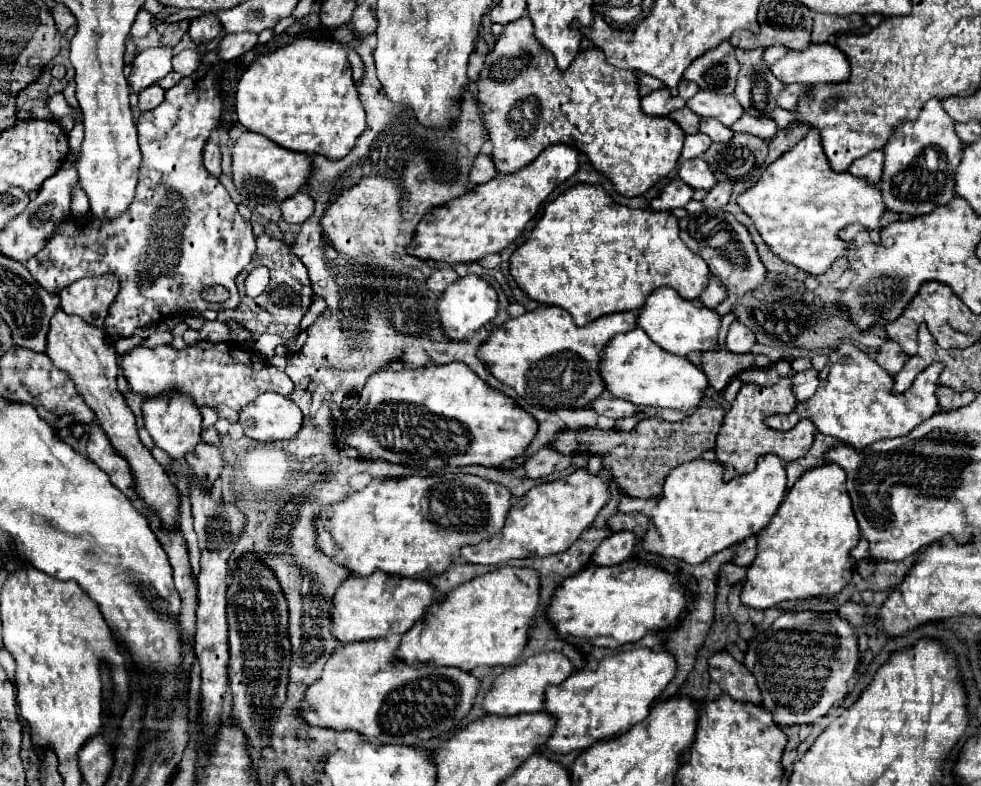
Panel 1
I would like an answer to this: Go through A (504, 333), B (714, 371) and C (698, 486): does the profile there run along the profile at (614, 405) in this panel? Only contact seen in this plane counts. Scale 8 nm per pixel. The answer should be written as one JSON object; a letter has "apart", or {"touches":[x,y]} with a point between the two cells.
{"A":{"touches":[598,397]},"B":"apart","C":"apart"}

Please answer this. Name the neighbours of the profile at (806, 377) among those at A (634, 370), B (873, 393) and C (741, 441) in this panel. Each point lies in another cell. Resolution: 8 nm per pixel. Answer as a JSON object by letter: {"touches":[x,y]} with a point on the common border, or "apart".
{"A":"apart","B":{"touches":[809,397]},"C":{"touches":[792,390]}}

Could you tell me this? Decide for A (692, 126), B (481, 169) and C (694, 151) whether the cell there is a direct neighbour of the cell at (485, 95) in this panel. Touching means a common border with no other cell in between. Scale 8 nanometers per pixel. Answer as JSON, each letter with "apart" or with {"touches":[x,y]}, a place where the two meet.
{"A":{"touches":[677,123]},"B":{"touches":[494,162]},"C":{"touches":[682,146]}}

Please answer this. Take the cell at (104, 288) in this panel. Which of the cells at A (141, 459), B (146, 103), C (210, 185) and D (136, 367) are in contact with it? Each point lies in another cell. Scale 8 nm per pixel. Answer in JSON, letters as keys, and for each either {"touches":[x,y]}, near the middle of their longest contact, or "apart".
{"A":{"touches":[80,317]},"B":"apart","C":{"touches":[116,294]},"D":"apart"}

